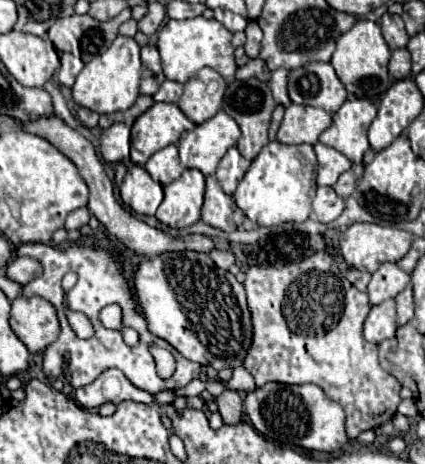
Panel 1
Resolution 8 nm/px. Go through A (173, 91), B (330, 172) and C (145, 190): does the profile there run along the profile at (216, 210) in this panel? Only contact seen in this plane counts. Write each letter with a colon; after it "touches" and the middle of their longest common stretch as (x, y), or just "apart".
A: apart
B: apart
C: apart

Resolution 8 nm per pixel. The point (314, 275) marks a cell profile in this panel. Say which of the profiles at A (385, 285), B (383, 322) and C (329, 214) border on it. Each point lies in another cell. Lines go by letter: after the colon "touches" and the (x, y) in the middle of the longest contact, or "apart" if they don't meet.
A: touches (368, 298)
B: touches (362, 329)
C: apart

